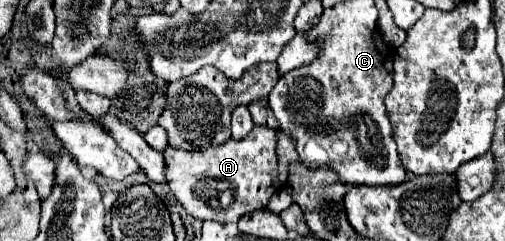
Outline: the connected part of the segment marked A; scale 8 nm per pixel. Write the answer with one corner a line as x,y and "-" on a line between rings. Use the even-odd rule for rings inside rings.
254,127
240,141
228,139
204,151
182,151
168,145
164,149
164,161
170,191
192,217
202,221
238,223
246,213
266,209
266,203
280,187
276,131
266,127

